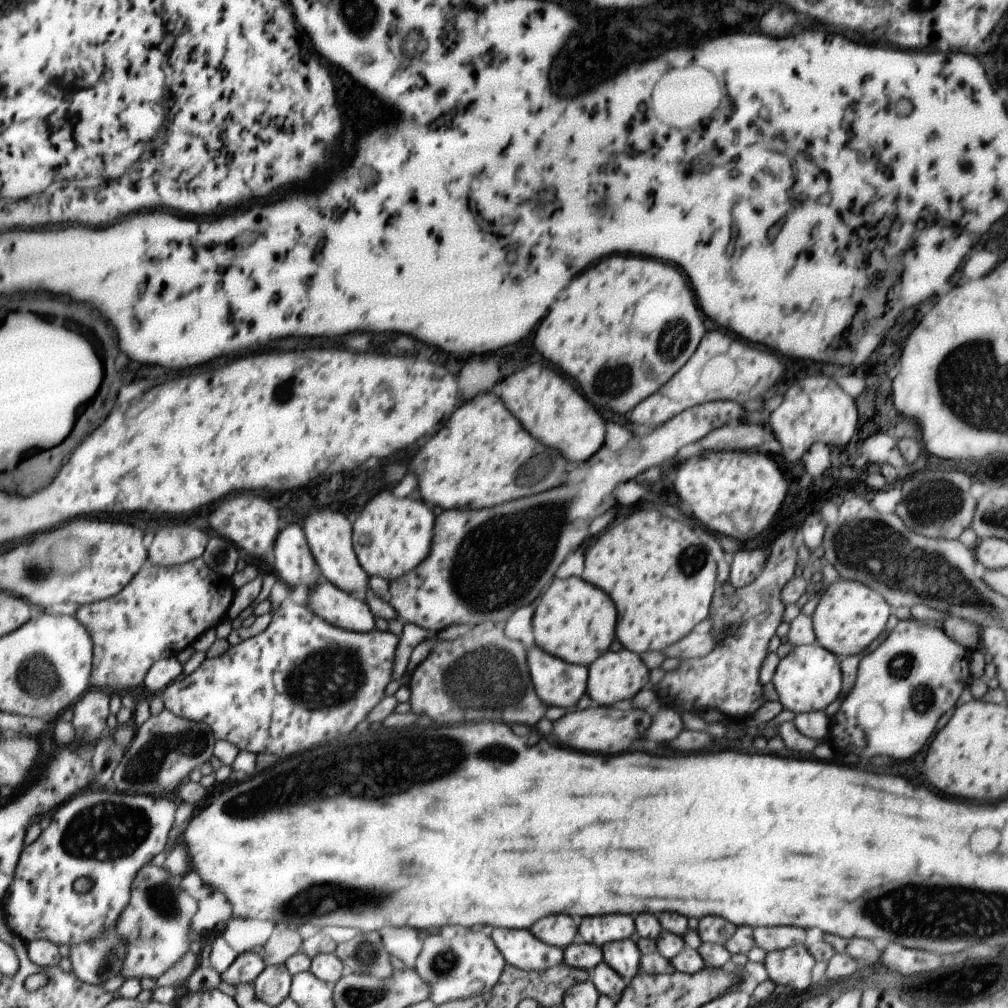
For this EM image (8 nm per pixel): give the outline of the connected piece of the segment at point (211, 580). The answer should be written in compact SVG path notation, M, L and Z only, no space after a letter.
M203 557L174 567L159 566L154 561L147 560L142 571L118 595L109 600L96 601L95 604L82 605L75 614L79 622L90 629L94 638L95 662L91 685L105 692L111 688L115 694L144 685L147 673L156 662L179 656L187 646L191 647L199 636L203 636L211 628L215 629L217 624L226 618L234 602L235 592L231 578L221 576L213 568L209 568Z

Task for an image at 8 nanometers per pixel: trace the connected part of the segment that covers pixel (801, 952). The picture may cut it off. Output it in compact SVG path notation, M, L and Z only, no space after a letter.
M802 944L767 952L762 964L767 978L775 985L808 992L815 960Z

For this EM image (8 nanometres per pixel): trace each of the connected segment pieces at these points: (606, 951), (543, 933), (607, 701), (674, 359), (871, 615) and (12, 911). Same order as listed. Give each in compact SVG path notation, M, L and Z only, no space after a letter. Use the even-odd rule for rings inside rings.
M615 940L600 947L602 961L620 977L633 979L641 966L638 945L629 940Z
M547 916L528 929L530 933L543 941L543 944L560 949L569 947L578 931L575 922L569 916Z
M617 647L617 650L606 652L598 658L599 660L595 659L595 662L586 666L589 669L587 696L593 702L597 702L600 706L609 707L619 700L633 698L643 686L647 686L647 667L630 649L623 650L621 648L621 652L619 652L619 647Z
M609 256L583 276L571 280L571 288L555 300L547 320L535 328L533 346L551 366L573 378L595 408L627 414L635 404L653 395L693 354L705 334L701 312L681 272L659 260L637 256ZM649 290L661 300L661 316L653 330L631 324L635 304ZM645 334L645 346L635 340Z
M841 578L820 592L817 605L810 616L817 645L822 645L842 658L859 654L881 634L889 616L889 606L880 593L867 588L863 583Z
M115 791L83 792L71 798L71 804L63 804L55 812L53 822L41 834L41 838L27 846L22 852L23 860L19 862L17 874L3 904L10 926L19 932L27 942L33 940L51 940L56 945L77 946L83 942L93 942L107 930L115 928L123 910L131 902L133 880L139 870L149 864L157 854L166 851L169 844L169 832L175 824L175 802L169 798L153 798L153 795L135 795ZM79 876L93 878L93 890L87 894L77 894L73 884Z

